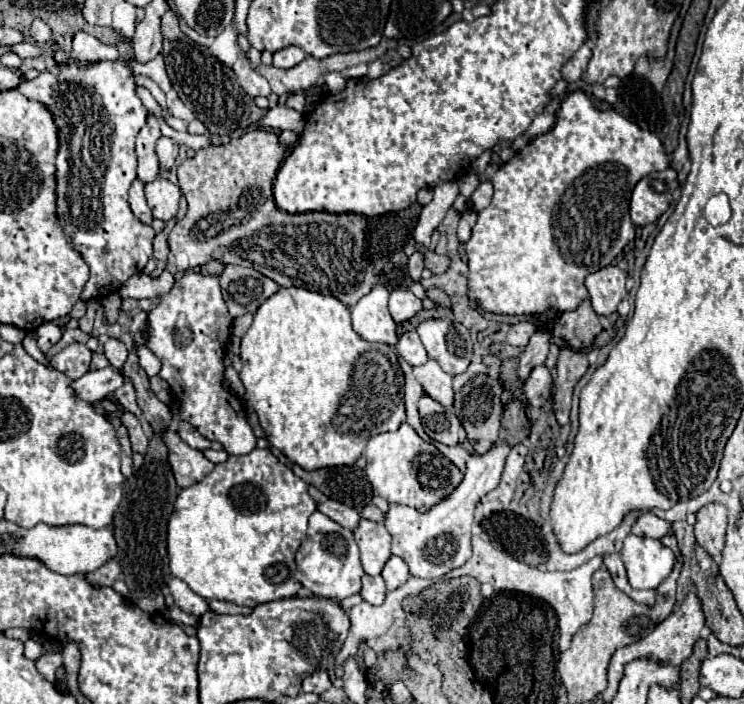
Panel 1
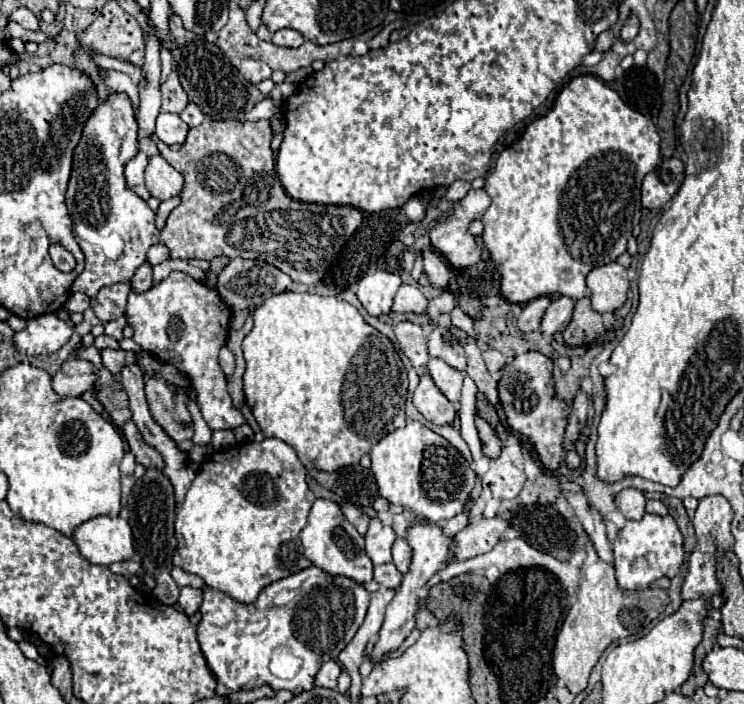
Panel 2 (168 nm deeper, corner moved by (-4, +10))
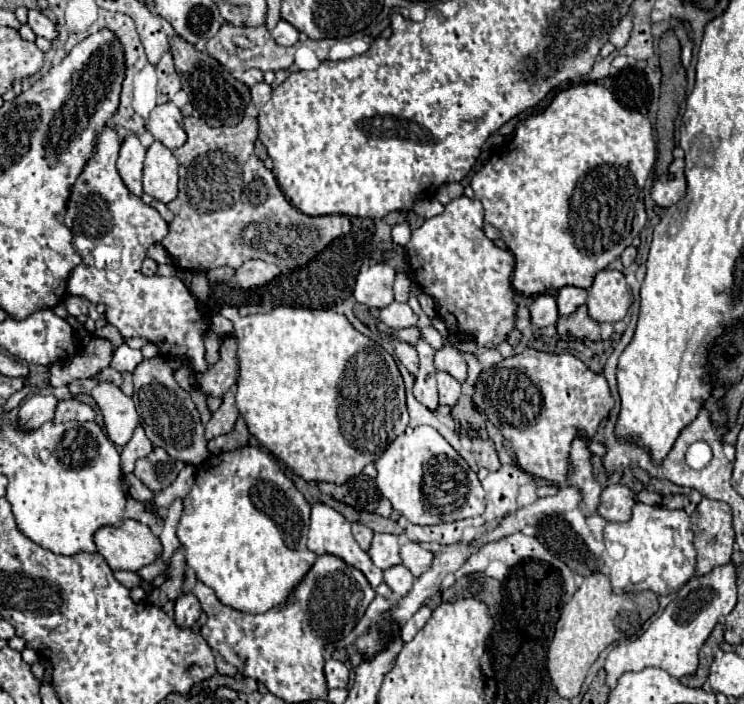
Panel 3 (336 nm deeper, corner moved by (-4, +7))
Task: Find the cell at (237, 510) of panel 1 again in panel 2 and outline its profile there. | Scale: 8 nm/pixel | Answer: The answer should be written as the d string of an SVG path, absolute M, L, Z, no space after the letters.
M265 438L263 442L243 442L225 452L215 452L201 466L183 504L177 508L175 538L179 542L177 552L181 556L181 568L201 576L207 586L245 604L251 604L271 582L309 568L311 564L305 560L303 548L299 548L297 542L315 502L305 476L307 468L299 462L295 450L275 438Z

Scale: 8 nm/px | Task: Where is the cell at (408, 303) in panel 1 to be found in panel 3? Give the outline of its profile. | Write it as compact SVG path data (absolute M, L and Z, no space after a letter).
M393 301L391 305L381 309L381 321L389 327L413 327L417 323L417 315L407 303Z

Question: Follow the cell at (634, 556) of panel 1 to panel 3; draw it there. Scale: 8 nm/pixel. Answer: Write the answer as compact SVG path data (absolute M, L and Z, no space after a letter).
M635 503L631 509L631 519L625 523L607 523L603 529L605 551L601 553L613 591L623 595L631 591L653 591L657 595L669 595L679 591L695 575L695 547L693 547L693 529L691 519L683 509L667 509L663 505L645 505Z

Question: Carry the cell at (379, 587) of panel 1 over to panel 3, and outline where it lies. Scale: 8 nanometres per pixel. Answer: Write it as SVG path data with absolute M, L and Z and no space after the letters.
M395 565L395 567L391 567L391 569L385 571L385 583L393 589L393 593L397 597L407 595L407 591L413 585L413 579L415 577L411 575L411 571L405 565Z

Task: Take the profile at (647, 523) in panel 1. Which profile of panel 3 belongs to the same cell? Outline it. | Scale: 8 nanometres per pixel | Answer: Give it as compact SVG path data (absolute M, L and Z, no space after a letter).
M609 485L601 491L597 513L607 521L625 521L635 503L635 493L625 485Z

